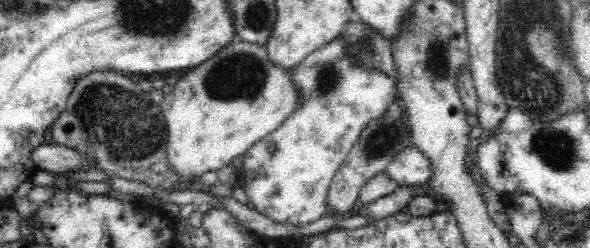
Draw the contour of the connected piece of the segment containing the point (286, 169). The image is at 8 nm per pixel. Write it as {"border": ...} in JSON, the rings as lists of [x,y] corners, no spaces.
{"border":[[[339,37],[308,54],[294,67],[292,78],[294,86],[298,86],[302,103],[280,127],[258,140],[244,153],[243,166],[237,169],[236,175],[248,197],[246,205],[250,209],[267,215],[279,223],[298,226],[316,221],[324,213],[329,212],[326,196],[336,170],[349,155],[362,129],[372,119],[378,119],[386,113],[388,105],[394,101],[395,83],[385,72],[354,63],[353,59],[345,54],[343,39]]]}

